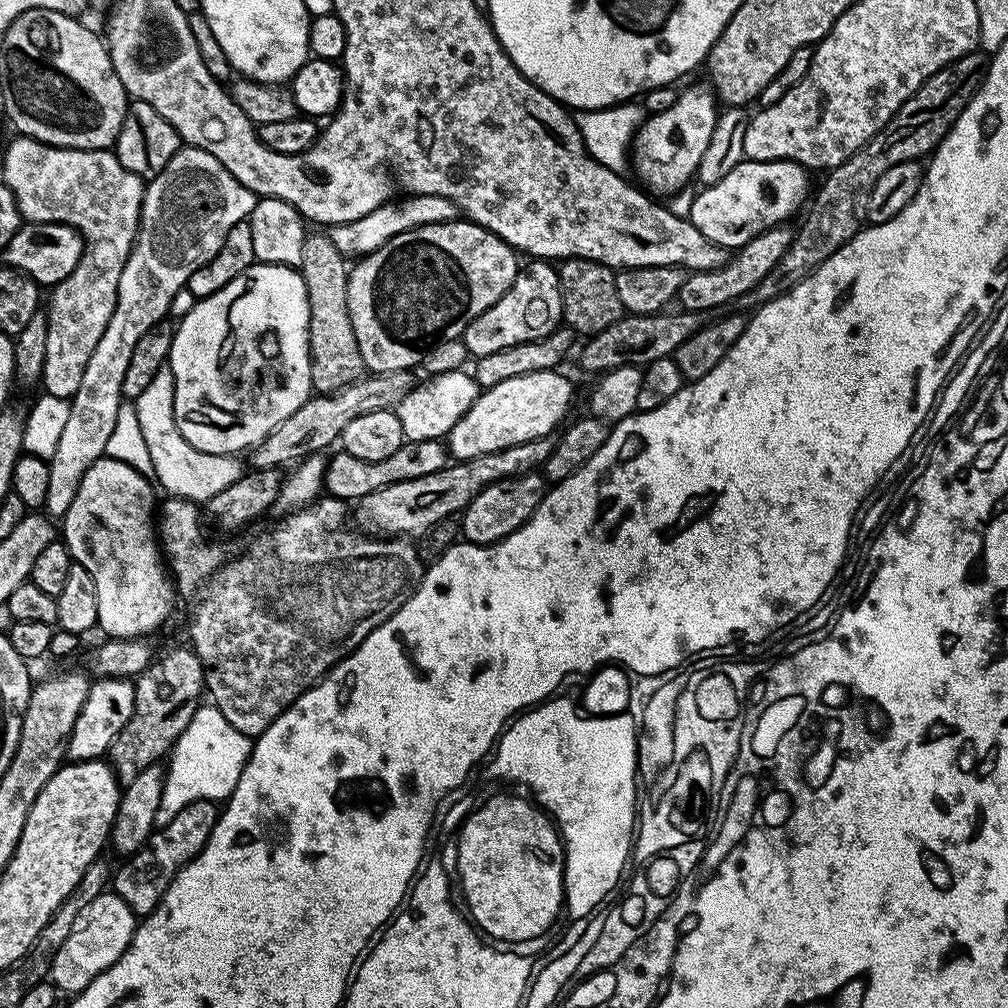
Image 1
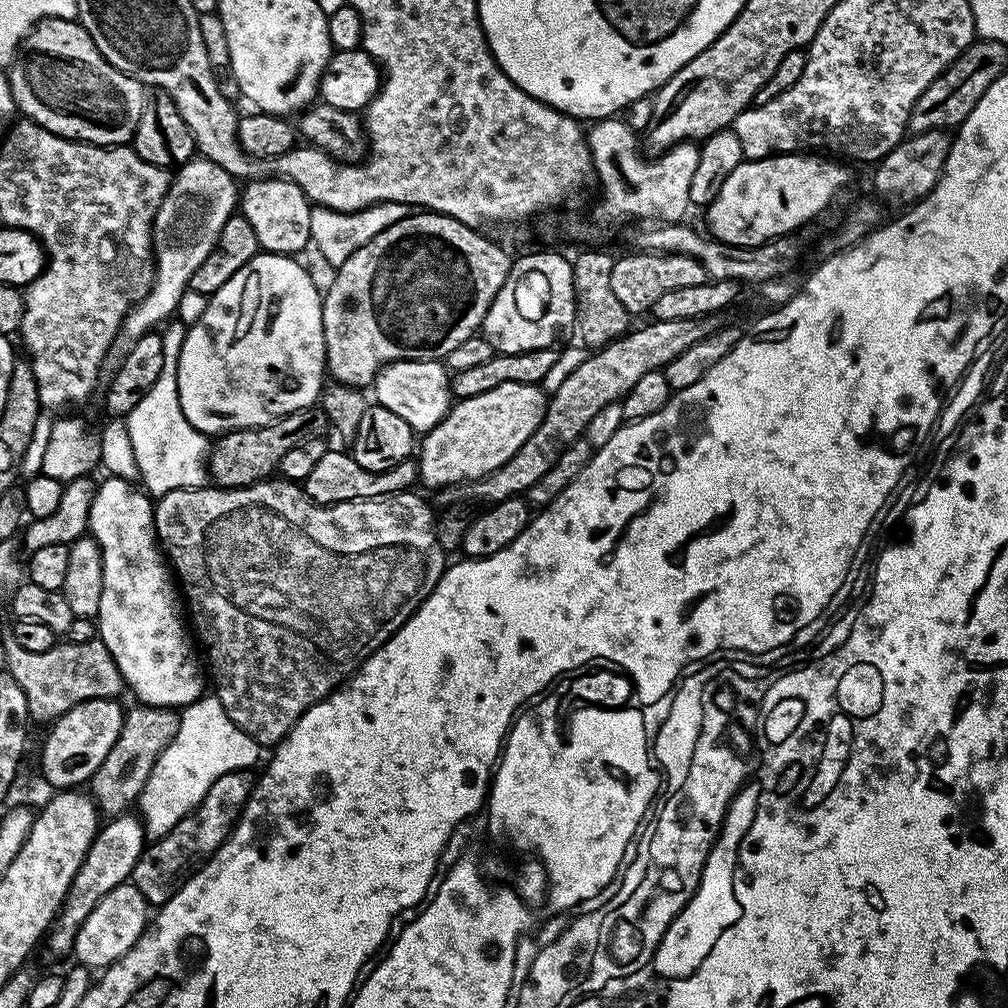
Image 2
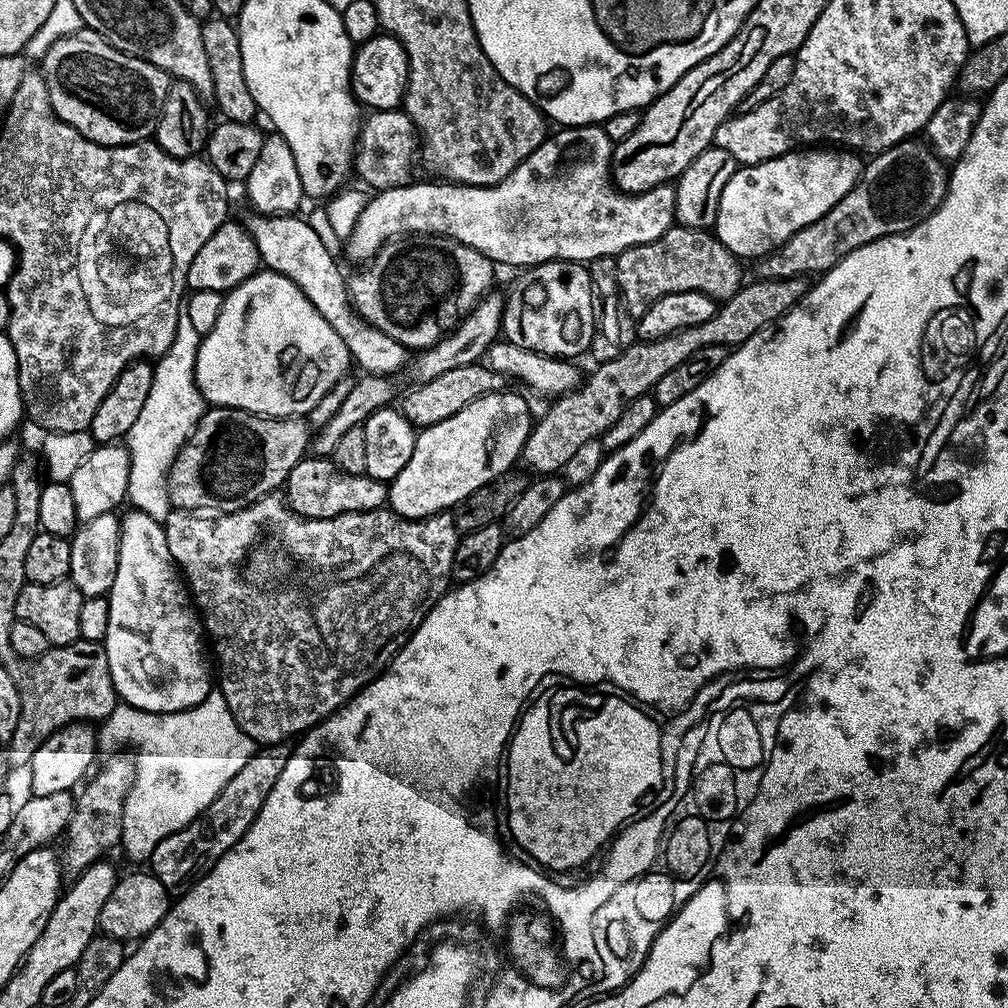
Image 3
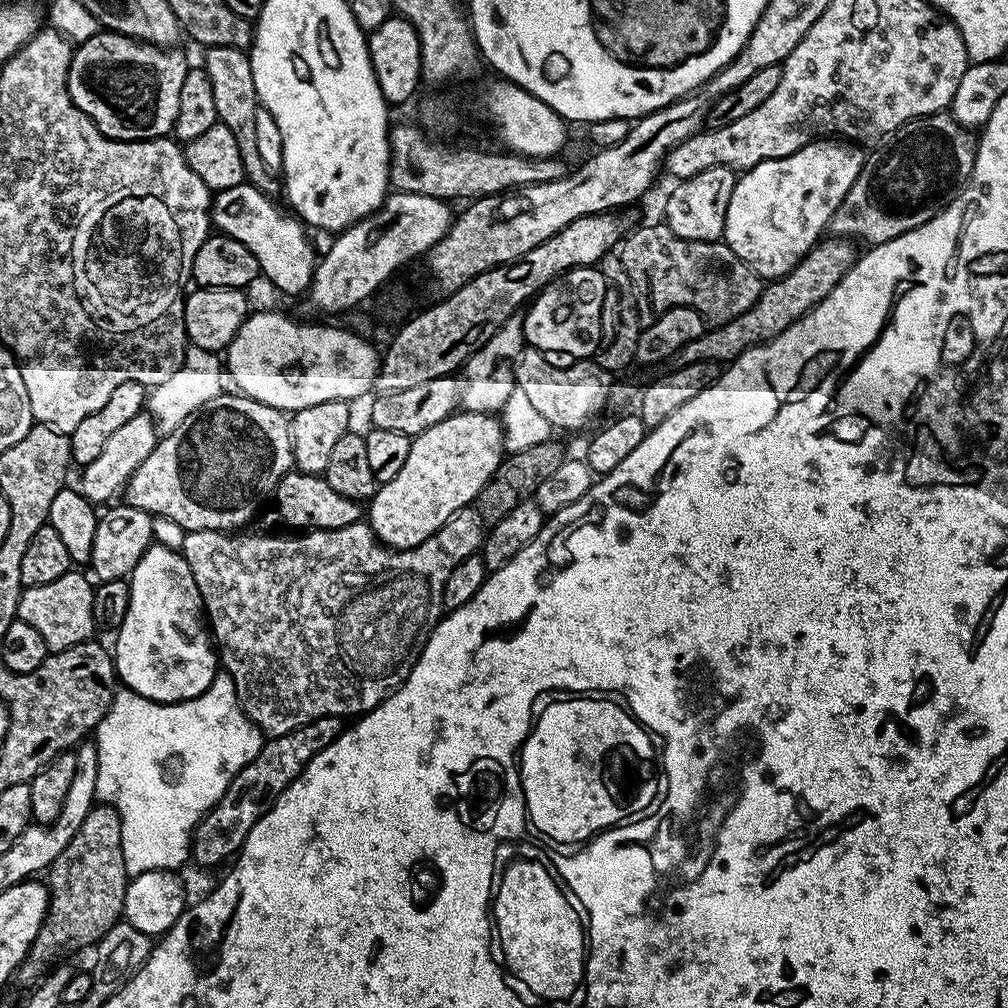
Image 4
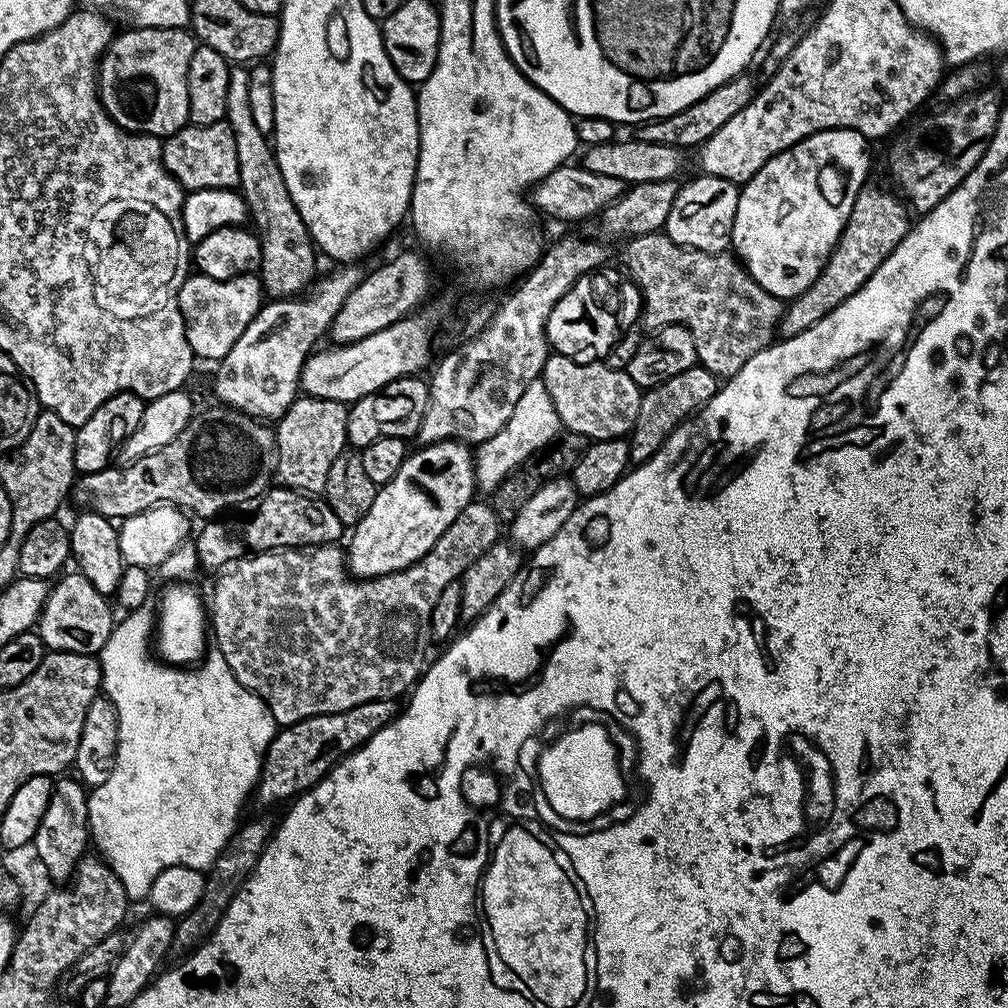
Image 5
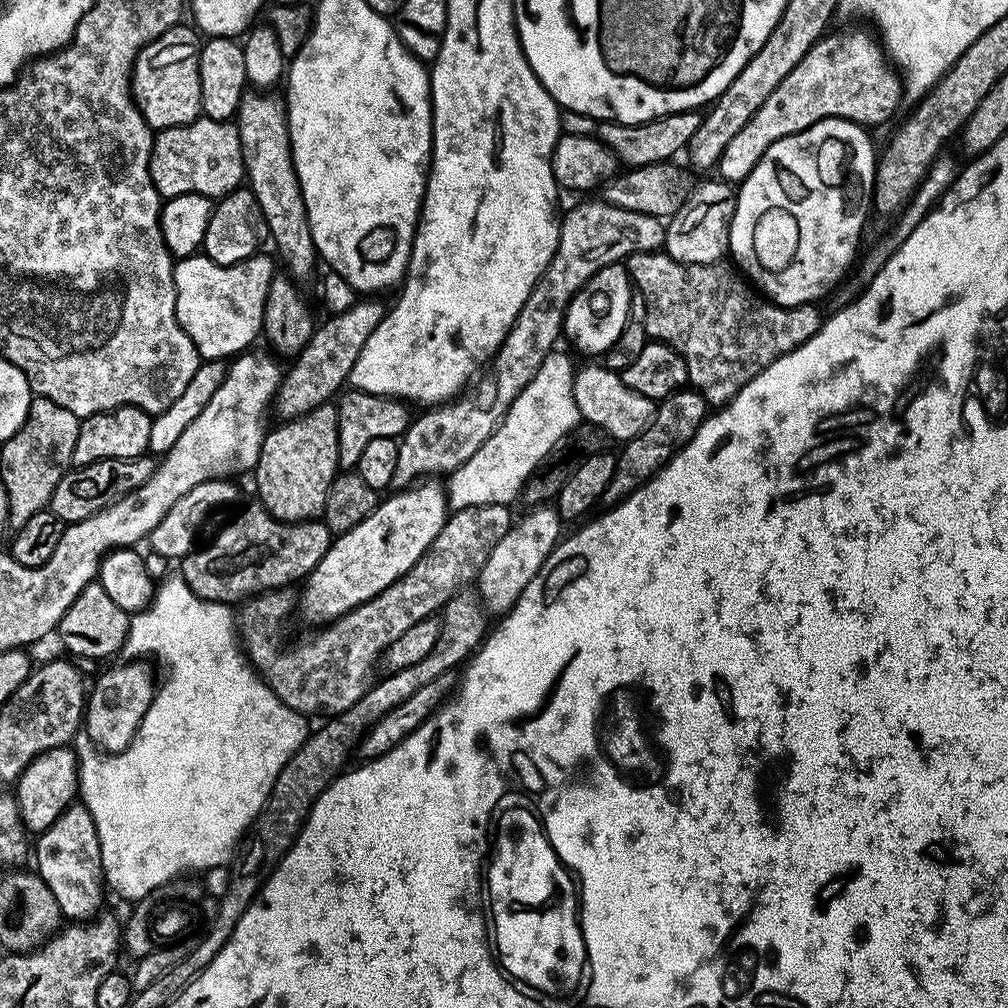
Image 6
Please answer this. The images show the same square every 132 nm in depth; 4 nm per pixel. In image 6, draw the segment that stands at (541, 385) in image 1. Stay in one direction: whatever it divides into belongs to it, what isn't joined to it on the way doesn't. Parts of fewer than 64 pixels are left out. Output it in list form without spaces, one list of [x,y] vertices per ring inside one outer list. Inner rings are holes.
[[[425,478],[388,495],[393,496],[385,500],[383,497],[375,510],[354,526],[354,530],[341,532],[333,539],[322,562],[318,562],[306,578],[304,593],[298,596],[298,608],[316,626],[331,624],[406,575],[420,561],[434,538],[438,538],[442,526],[448,521],[448,493],[439,479]]]

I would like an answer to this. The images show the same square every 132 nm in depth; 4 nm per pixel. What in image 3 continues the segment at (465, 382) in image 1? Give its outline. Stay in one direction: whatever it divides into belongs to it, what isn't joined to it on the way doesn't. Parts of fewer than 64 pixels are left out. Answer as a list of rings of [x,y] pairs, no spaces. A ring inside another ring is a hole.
[[[252,214],[246,220],[246,227],[258,246],[258,254],[263,267],[270,272],[280,272],[294,282],[310,298],[314,310],[334,326],[338,338],[346,342],[349,357],[361,369],[361,373],[369,376],[388,376],[395,368],[400,368],[410,360],[409,349],[402,347],[390,334],[382,334],[364,321],[352,306],[352,299],[348,297],[346,276],[340,273],[328,244],[307,224],[299,220],[299,215],[291,216],[262,216]]]

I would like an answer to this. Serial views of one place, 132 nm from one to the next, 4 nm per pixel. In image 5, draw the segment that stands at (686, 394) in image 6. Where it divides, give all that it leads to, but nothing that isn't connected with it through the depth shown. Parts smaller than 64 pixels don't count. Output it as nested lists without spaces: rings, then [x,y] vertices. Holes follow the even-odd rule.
[[[697,362],[690,366],[690,370],[682,370],[682,374],[674,374],[674,378],[666,378],[666,382],[647,389],[641,395],[638,418],[627,437],[631,463],[644,464],[651,456],[658,454],[666,438],[674,434],[677,426],[684,423],[688,417],[696,415],[710,398],[714,398],[717,387],[717,376],[710,374],[710,370],[706,370]]]

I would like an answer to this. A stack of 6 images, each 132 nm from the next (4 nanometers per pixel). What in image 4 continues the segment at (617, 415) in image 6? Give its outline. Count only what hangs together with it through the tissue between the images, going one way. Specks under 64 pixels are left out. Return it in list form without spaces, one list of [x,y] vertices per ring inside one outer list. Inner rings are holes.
[[[525,350],[516,361],[516,386],[530,398],[530,403],[552,424],[553,429],[580,428],[596,416],[596,411],[604,404],[604,399],[612,392],[613,373],[602,370],[598,362],[580,358],[568,362],[565,368],[551,364],[545,353]]]

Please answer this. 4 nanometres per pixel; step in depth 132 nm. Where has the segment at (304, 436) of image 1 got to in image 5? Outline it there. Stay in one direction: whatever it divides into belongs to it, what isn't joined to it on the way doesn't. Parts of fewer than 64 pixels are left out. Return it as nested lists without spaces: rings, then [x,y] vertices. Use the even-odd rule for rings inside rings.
[[[215,407],[208,408],[205,412],[197,411],[182,434],[178,434],[174,442],[166,442],[166,446],[156,452],[149,452],[131,464],[109,466],[97,472],[77,475],[70,493],[71,503],[76,503],[77,509],[97,512],[113,522],[119,522],[126,516],[133,516],[156,504],[172,504],[175,508],[183,508],[185,513],[193,517],[216,518],[235,509],[232,508],[235,504],[247,505],[259,500],[268,491],[276,474],[276,433],[263,420],[255,420],[233,408]]]

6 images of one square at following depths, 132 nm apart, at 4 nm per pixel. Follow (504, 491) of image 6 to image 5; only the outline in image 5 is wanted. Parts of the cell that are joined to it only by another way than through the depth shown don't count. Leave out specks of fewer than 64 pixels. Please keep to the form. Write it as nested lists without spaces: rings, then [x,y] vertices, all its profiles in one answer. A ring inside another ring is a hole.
[[[543,379],[535,380],[515,403],[514,414],[507,420],[506,426],[498,434],[475,447],[473,464],[477,489],[485,494],[494,492],[517,466],[549,446],[559,435],[561,428],[553,399],[550,398]]]

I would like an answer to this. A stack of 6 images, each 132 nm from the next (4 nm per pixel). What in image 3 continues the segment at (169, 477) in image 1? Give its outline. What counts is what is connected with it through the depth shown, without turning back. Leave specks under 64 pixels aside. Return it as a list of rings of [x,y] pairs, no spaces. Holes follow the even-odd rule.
[[[173,346],[155,361],[150,394],[142,406],[142,414],[138,414],[126,437],[130,454],[127,503],[135,511],[150,514],[150,518],[161,522],[170,511],[168,472],[178,450],[188,441],[188,436],[196,429],[196,424],[206,411],[205,398],[196,385],[196,348],[180,347]]]

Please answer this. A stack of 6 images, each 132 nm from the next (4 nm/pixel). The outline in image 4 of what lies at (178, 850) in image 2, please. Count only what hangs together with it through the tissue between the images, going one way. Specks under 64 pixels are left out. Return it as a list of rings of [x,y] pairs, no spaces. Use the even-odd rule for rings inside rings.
[[[327,716],[326,718],[314,718],[314,722],[306,722],[306,726],[298,726],[298,730],[290,730],[290,734],[273,736],[265,739],[258,754],[249,762],[243,770],[226,786],[222,798],[196,825],[196,831],[192,834],[192,846],[190,849],[190,860],[200,868],[212,868],[223,860],[231,861],[239,853],[241,846],[246,842],[246,834],[274,806],[278,794],[290,786],[302,774],[302,770],[334,738],[338,738],[342,731],[342,720],[338,716]]]

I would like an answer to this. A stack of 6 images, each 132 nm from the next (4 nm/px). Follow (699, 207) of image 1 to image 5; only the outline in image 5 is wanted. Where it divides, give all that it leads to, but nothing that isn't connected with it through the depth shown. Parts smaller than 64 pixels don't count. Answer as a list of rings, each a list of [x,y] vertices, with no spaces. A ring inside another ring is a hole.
[[[827,128],[825,132],[815,132],[770,158],[770,162],[740,188],[731,247],[762,290],[787,302],[814,286],[814,278],[822,274],[846,226],[846,218],[850,218],[850,210],[854,210],[854,198],[869,179],[868,144],[869,137],[852,128]]]

